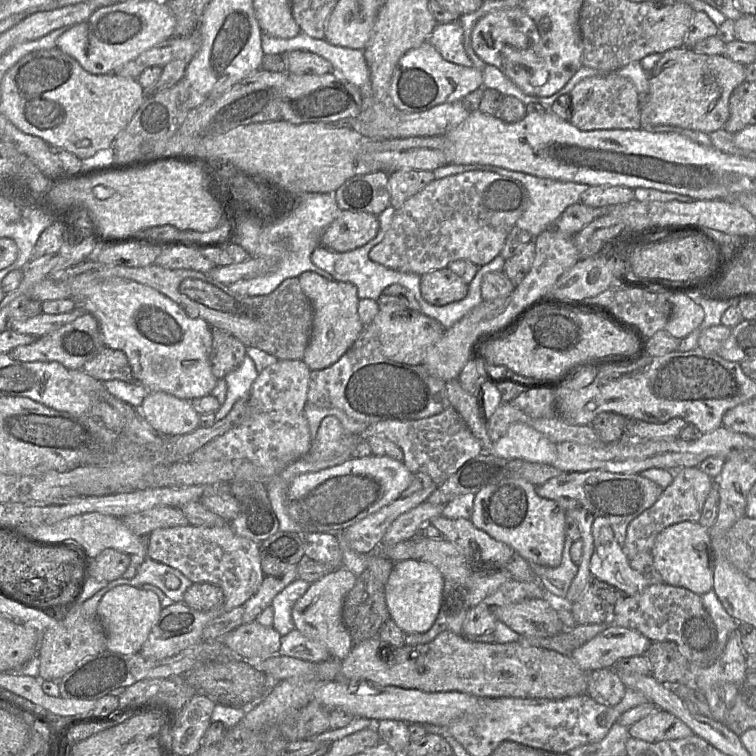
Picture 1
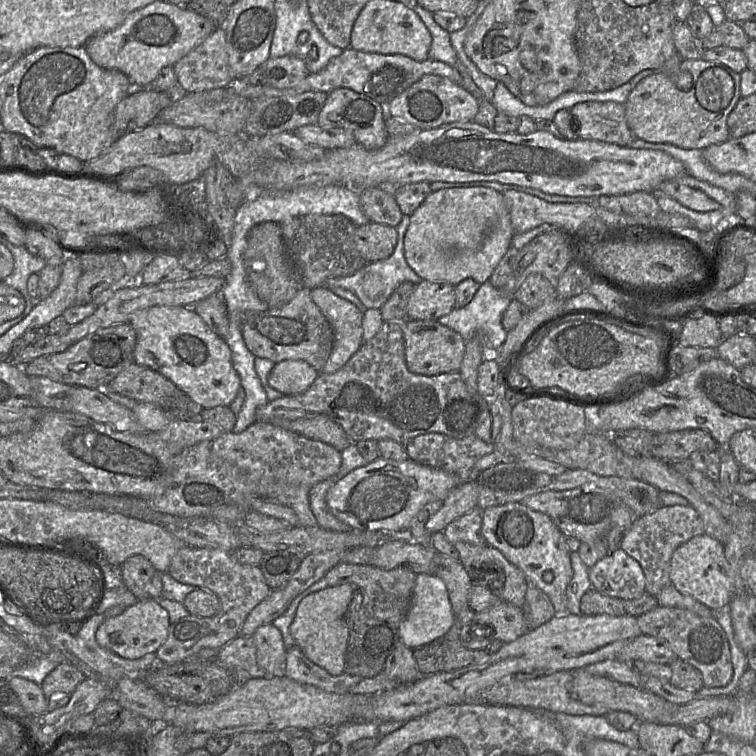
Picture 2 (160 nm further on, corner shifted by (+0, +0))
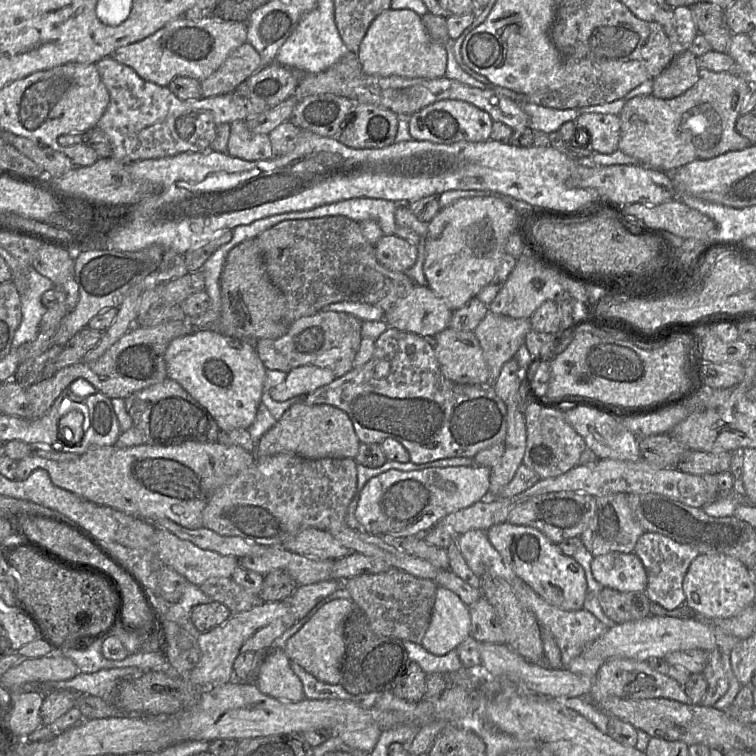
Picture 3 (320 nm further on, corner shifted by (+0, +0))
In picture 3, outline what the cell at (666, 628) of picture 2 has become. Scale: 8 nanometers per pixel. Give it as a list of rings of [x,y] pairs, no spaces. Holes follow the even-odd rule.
[[[718,649],[708,652],[708,662],[702,673],[708,684],[707,693],[700,703],[703,706],[714,707],[729,689],[721,659],[722,653]]]

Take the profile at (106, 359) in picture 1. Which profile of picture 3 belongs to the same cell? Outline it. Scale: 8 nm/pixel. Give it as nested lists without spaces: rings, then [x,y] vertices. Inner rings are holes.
[[[169,378],[132,393],[124,399],[133,426],[145,437],[145,444],[170,446],[185,442],[214,443],[220,427],[210,413],[180,384]]]

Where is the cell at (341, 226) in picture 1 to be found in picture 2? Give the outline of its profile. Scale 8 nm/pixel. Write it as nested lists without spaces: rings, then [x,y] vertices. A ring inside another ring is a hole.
[[[372,221],[357,226],[354,234],[355,247],[368,263],[390,257],[397,239],[396,228]]]

